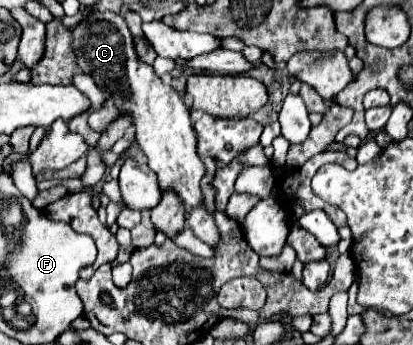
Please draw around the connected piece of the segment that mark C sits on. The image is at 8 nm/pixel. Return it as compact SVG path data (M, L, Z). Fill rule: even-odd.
M98 21L98 23L80 23L74 31L74 49L78 55L78 67L80 71L92 75L92 79L100 85L102 91L106 91L118 109L128 111L134 119L134 127L136 127L136 143L138 147L144 151L144 155L148 157L148 167L158 175L160 187L162 191L174 191L184 207L186 213L190 213L194 207L202 207L204 205L204 195L200 189L200 181L206 175L206 167L204 161L198 157L196 153L196 131L190 123L190 109L184 105L184 101L180 99L178 91L174 91L170 85L166 85L148 63L142 63L134 51L134 43L130 37L128 27L124 25L124 29L120 31L120 27L114 27L106 21Z

